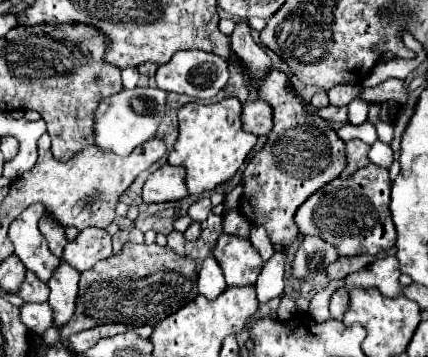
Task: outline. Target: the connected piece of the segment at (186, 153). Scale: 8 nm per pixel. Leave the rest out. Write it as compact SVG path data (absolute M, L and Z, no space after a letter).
M237 97L221 99L209 105L187 103L179 109L179 137L173 151L167 153L167 163L187 169L187 189L191 195L209 193L217 185L229 181L245 163L249 151L257 145L259 137L243 131L241 111L243 103Z

